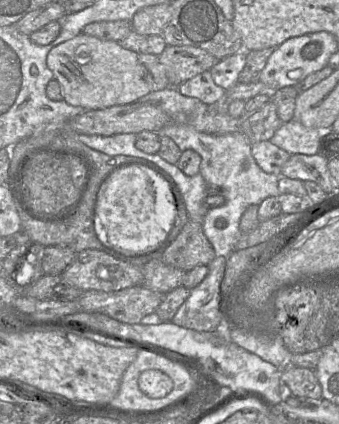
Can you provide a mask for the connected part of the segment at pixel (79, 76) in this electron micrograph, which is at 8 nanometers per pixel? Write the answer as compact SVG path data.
M80 33L50 50L46 58L47 68L53 73L53 79L61 86L63 100L72 106L80 106L87 110L104 109L116 105L138 101L150 92L144 66L138 59L138 53L123 48L119 42L101 40Z

